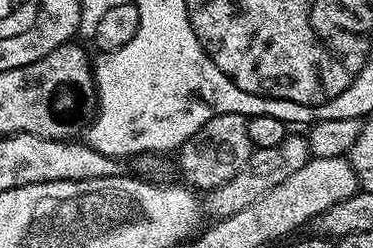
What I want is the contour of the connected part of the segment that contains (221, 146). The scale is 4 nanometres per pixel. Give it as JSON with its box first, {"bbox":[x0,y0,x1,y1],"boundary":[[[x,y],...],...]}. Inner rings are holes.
{"bbox":[177,113,253,191],"boundary":[[[242,113],[217,115],[205,123],[177,150],[179,169],[183,172],[182,180],[196,190],[210,191],[229,183],[241,167],[251,158],[253,146],[249,139],[247,117]],[[196,185],[196,186],[195,186]],[[199,188],[199,189],[198,189]]]}

